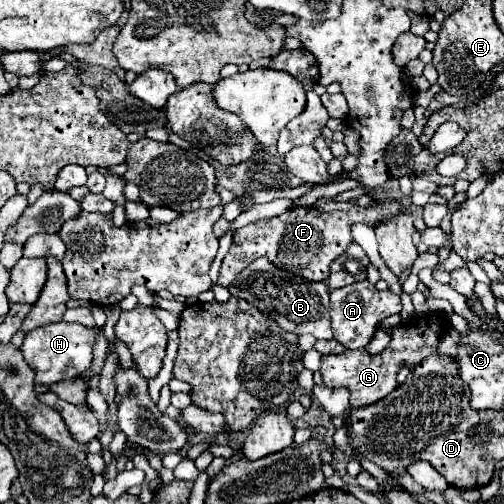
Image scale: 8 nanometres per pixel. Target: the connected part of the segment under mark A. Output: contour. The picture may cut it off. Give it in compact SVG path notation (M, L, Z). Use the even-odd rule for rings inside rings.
M368 279L330 291L330 307L332 307L330 315L332 315L334 339L340 341L346 349L366 347L368 341L372 339L378 323L384 321L386 317L402 311L402 303L400 303L398 295L394 295L390 291L378 291Z

